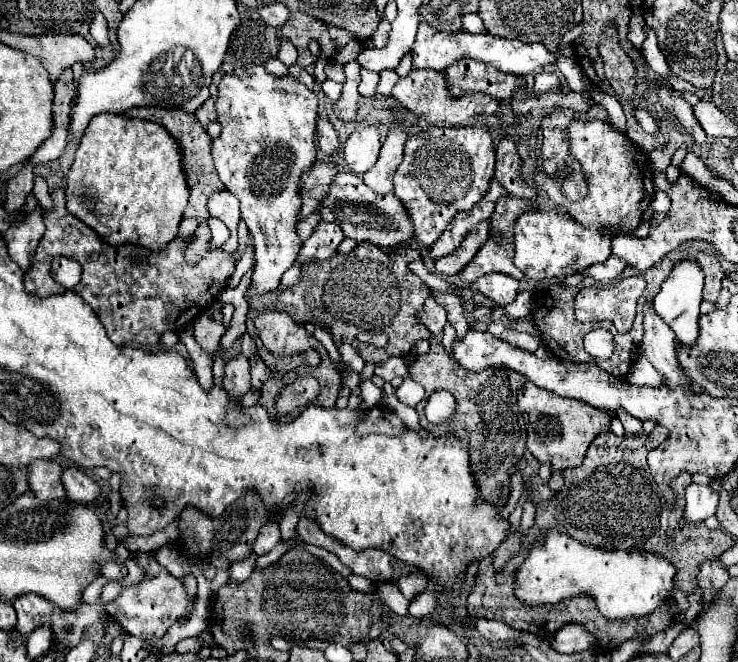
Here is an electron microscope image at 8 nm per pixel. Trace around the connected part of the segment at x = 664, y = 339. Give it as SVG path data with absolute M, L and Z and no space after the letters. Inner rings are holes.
M645 305L643 311L645 311L645 335L641 341L643 355L651 361L657 373L661 373L667 387L671 389L691 387L689 377L685 377L685 371L677 361L675 333L669 329L669 325L661 321L653 307Z

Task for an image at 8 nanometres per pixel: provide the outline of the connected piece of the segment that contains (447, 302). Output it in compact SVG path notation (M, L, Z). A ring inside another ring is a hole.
M431 291L431 297L435 297L437 303L445 307L445 311L447 311L447 321L453 325L453 329L455 329L455 333L457 333L455 337L461 339L461 337L465 335L465 331L469 331L469 323L467 323L465 315L463 315L463 305L461 305L461 301L459 301L455 295L437 293L437 291Z

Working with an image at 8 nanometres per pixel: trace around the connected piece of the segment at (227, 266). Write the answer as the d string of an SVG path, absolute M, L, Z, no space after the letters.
M55 189L51 193L51 199L53 209L49 211L43 209L31 193L27 195L23 209L19 211L19 219L25 219L29 217L29 213L39 211L47 225L45 235L39 241L39 249L31 259L31 267L23 275L25 289L39 297L63 293L63 285L49 275L49 263L63 255L75 259L77 263L81 263L83 273L81 281L73 287L73 293L79 293L93 307L115 345L155 345L163 331L181 331L199 313L203 313L211 301L219 297L235 269L235 261L231 259L231 255L223 253L221 249L213 249L211 245L199 265L187 265L183 259L183 249L191 241L191 237L177 237L159 253L151 253L149 249L143 249L139 245L111 247L101 241L93 229L67 213L63 189Z

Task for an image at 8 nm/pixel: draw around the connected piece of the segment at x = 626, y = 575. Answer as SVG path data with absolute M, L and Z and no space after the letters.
M551 531L549 535L545 535L545 541L541 545L529 549L527 559L517 571L515 595L527 605L555 605L561 599L575 597L581 593L591 595L597 601L599 611L607 619L647 615L665 597L673 597L677 601L675 619L691 625L703 607L701 597L685 595L673 589L673 565L663 557L625 549L589 549L575 539L565 537L563 533Z

